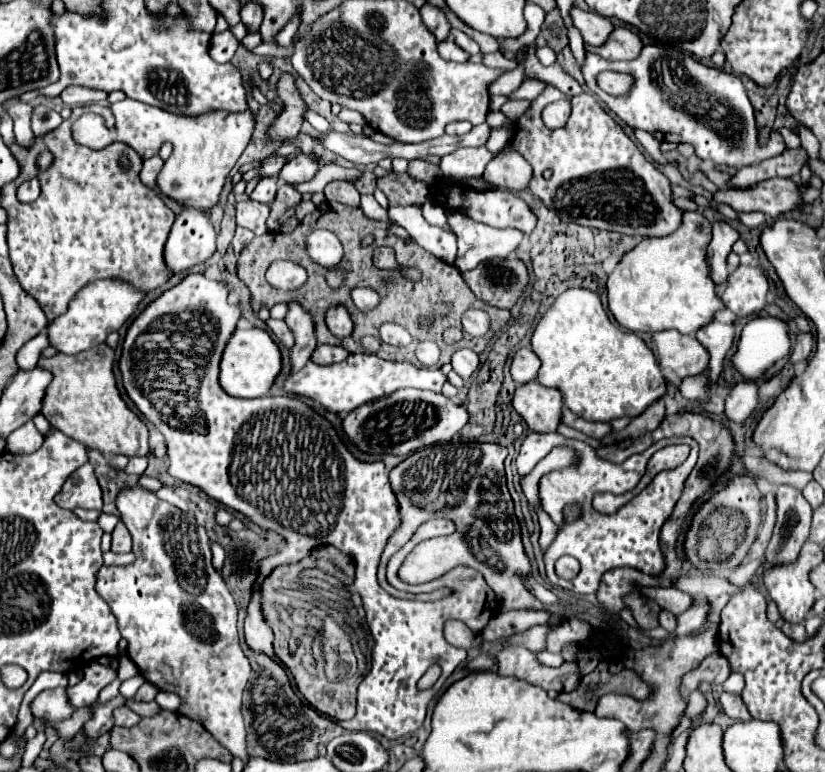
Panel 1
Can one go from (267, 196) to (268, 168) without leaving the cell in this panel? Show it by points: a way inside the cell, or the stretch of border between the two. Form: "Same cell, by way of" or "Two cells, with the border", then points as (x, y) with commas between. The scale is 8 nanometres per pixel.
Two cells, with the border (250, 197), (252, 192), (254, 192), (254, 188), (256, 188), (256, 184), (262, 178), (266, 178), (266, 176), (278, 177)

